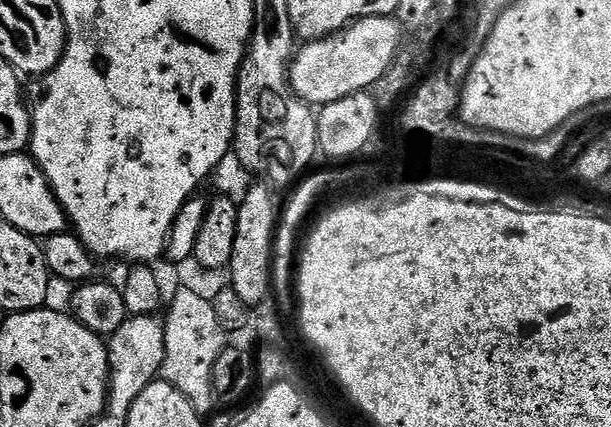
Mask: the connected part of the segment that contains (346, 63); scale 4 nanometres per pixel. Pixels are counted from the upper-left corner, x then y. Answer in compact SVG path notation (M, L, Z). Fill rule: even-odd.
M395 16L361 18L320 40L308 40L291 62L291 85L304 102L322 106L355 92L371 90L401 51L404 29Z

